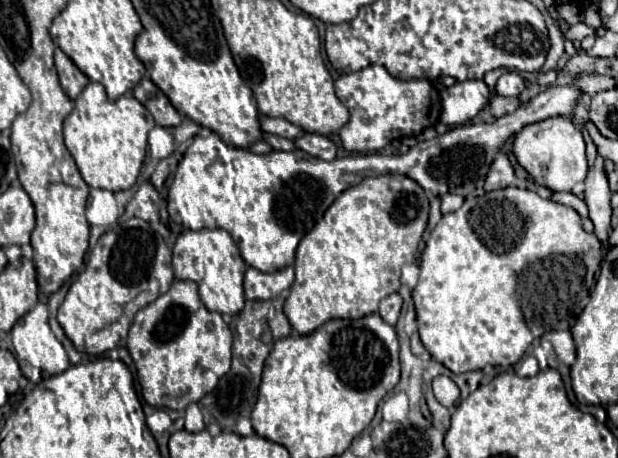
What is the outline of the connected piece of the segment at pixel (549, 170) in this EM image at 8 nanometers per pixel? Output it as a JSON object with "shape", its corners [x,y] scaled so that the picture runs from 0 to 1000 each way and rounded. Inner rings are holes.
{"shape":[[[892,255],[846,277],[830,299],[830,338],[866,400],[888,408],[892,417],[924,417],[924,408],[950,382],[947,308],[924,255]]]}

